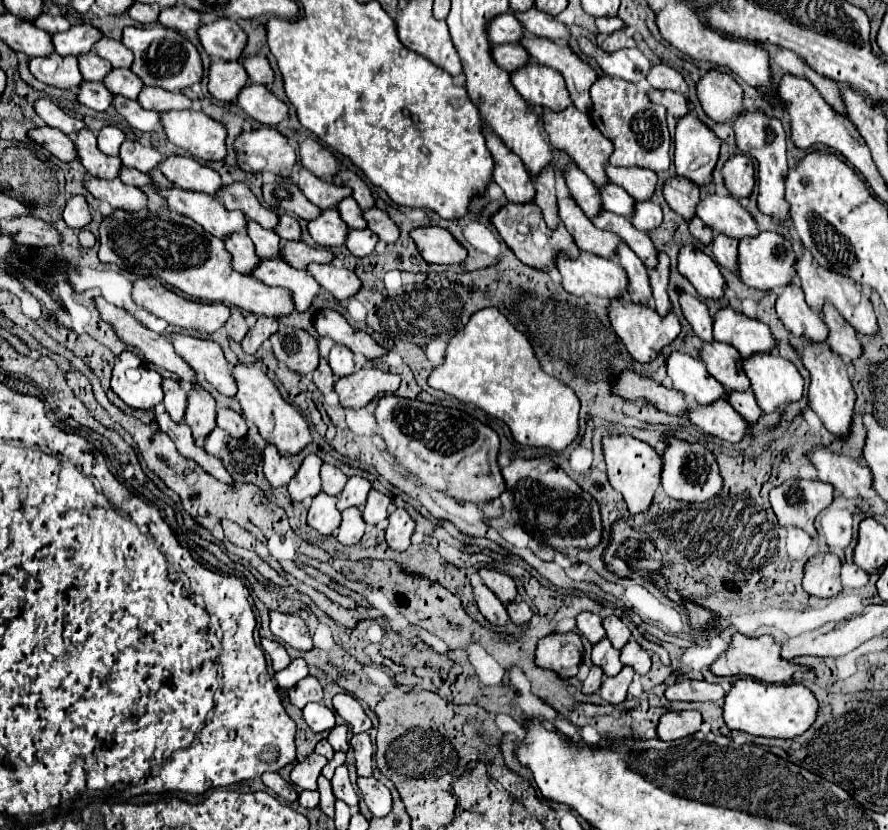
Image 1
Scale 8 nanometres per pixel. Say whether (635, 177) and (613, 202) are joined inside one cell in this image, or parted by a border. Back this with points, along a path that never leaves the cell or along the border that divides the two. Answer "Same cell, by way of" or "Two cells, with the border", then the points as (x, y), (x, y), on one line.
Two cells, with the border (608, 179), (624, 188), (624, 191), (627, 191), (628, 195), (636, 201)

